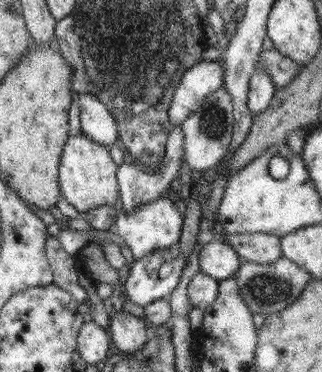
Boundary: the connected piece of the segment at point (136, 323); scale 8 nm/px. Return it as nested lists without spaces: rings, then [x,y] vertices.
[[[119,311],[111,317],[109,327],[114,350],[119,353],[135,353],[147,343],[148,323],[130,312]]]

